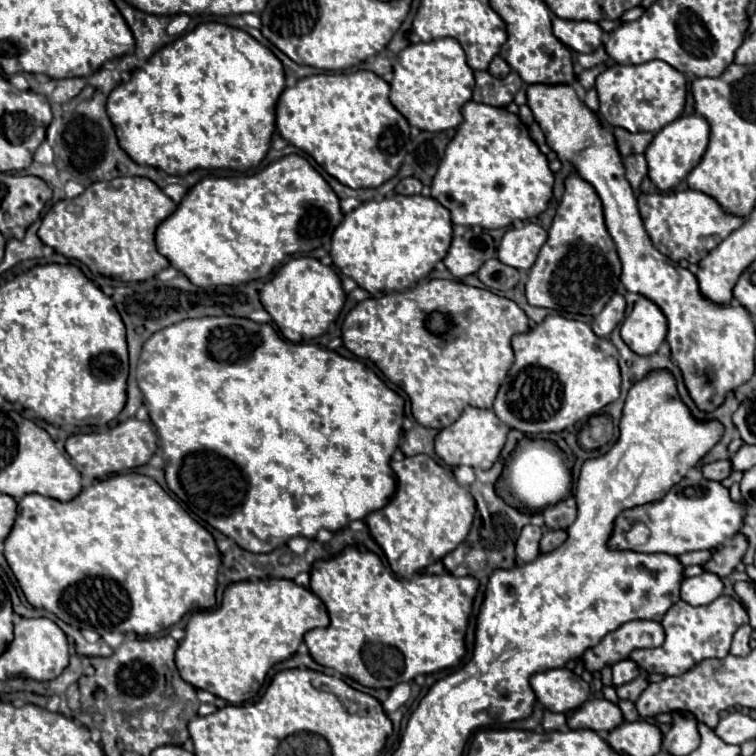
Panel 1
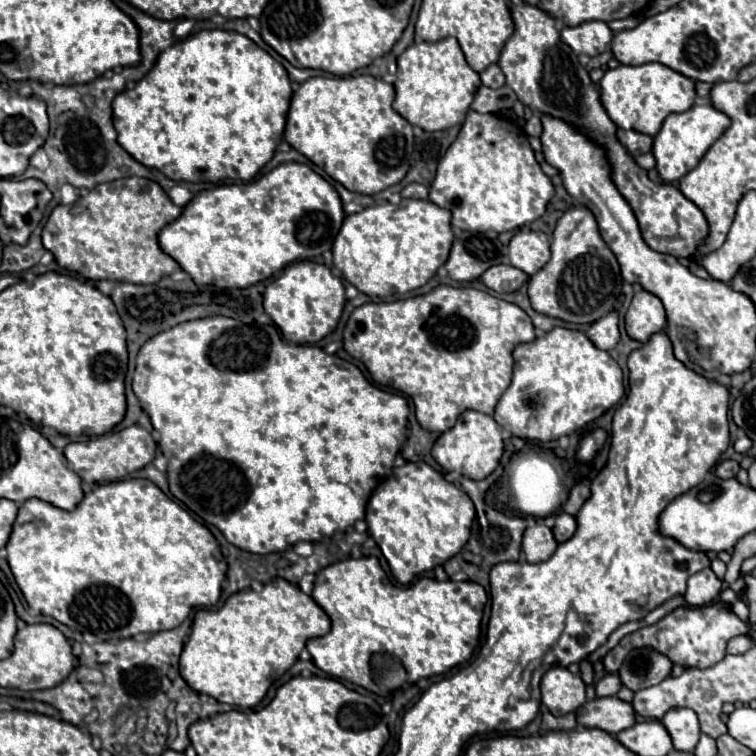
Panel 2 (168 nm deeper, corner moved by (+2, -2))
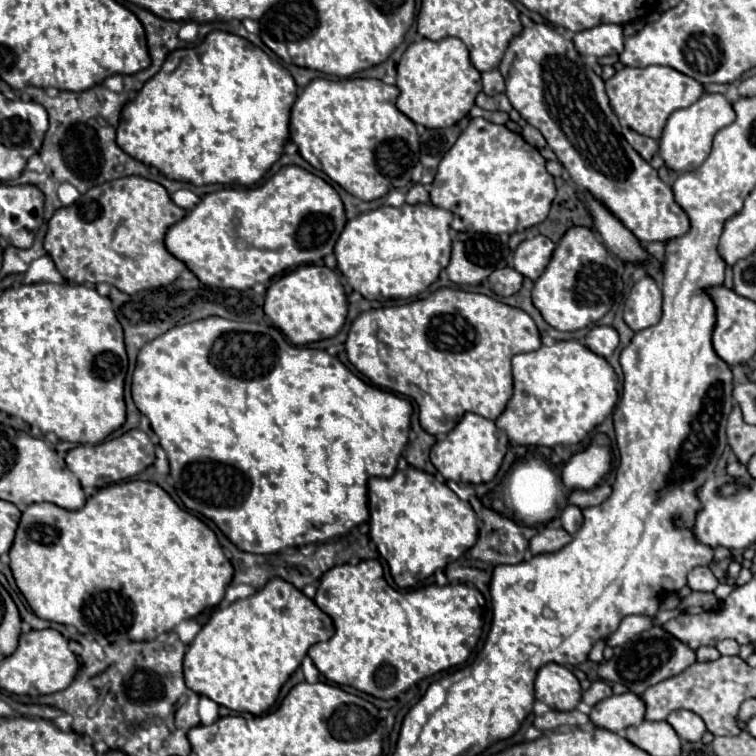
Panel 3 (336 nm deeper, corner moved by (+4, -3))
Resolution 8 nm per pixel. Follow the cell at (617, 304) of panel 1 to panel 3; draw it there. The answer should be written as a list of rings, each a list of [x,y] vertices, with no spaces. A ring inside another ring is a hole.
[[[593,326],[585,338],[585,346],[603,358],[609,358],[619,346],[619,334],[613,326]]]

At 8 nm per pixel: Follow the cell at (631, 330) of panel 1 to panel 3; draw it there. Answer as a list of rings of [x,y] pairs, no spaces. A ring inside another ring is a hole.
[[[651,276],[641,278],[639,282],[635,282],[625,302],[625,310],[623,310],[625,324],[633,332],[657,324],[661,320],[661,304],[663,304],[663,296],[657,282]]]

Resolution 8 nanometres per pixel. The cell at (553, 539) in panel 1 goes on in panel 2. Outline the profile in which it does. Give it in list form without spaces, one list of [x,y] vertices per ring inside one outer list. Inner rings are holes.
[[[559,513],[555,517],[555,527],[553,527],[553,533],[555,533],[555,539],[559,543],[567,541],[577,529],[577,523],[575,523],[575,517],[569,515],[569,513]]]

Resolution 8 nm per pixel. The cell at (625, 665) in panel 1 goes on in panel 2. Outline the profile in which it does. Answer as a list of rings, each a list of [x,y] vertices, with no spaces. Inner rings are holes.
[[[605,675],[605,677],[595,685],[595,693],[597,693],[597,697],[617,695],[617,691],[619,691],[619,689],[621,689],[619,675]]]

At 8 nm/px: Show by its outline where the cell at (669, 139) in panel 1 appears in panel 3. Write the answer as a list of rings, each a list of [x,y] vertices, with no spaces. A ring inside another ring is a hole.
[[[703,94],[695,104],[673,112],[665,124],[663,136],[659,140],[659,156],[665,160],[665,166],[675,172],[697,170],[709,156],[713,136],[729,126],[735,120],[731,104],[721,94]]]

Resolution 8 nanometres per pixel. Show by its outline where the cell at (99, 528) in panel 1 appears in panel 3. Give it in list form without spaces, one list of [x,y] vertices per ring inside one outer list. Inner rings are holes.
[[[129,480],[129,482],[105,486],[105,488],[97,490],[91,498],[87,498],[87,502],[81,510],[65,510],[65,508],[59,508],[51,502],[39,502],[39,504],[27,506],[27,510],[21,514],[15,542],[9,550],[9,558],[11,558],[9,566],[11,566],[17,588],[27,598],[31,610],[39,618],[59,622],[65,626],[75,626],[83,636],[93,638],[93,640],[105,638],[107,642],[127,642],[127,640],[147,640],[147,638],[153,640],[153,638],[161,636],[163,632],[171,632],[179,622],[197,616],[205,608],[217,606],[223,600],[225,588],[233,578],[233,566],[223,556],[223,550],[217,542],[215,532],[197,516],[189,514],[187,510],[181,510],[175,504],[175,500],[161,486],[157,486],[155,482],[143,482],[143,480]]]

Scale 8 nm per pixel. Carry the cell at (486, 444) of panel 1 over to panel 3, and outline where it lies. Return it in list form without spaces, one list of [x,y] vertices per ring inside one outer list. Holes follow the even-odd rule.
[[[465,414],[459,424],[431,448],[431,462],[445,480],[481,484],[493,480],[507,452],[507,434],[479,414]]]

